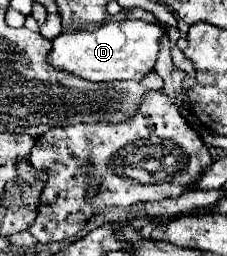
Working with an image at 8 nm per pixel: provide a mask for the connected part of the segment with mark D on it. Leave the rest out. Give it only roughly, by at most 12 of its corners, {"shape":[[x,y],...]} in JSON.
{"shape":[[111,19],[61,33],[47,61],[87,81],[141,81],[163,31]]}

